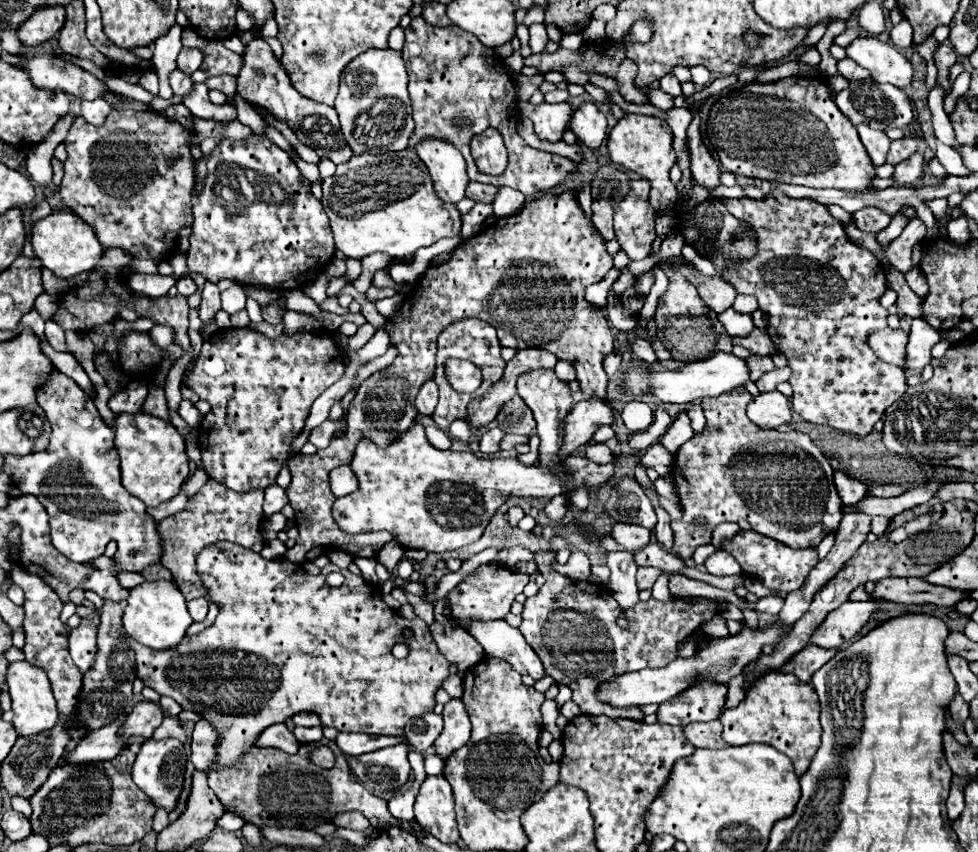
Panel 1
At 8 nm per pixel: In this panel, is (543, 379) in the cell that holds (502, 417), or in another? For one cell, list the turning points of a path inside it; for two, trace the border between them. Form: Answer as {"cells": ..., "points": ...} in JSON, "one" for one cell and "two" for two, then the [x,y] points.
{"cells":"two","points":[[517,395],[519,395],[525,401],[525,404],[529,406],[530,411],[533,412],[534,419],[536,420],[536,433]]}

